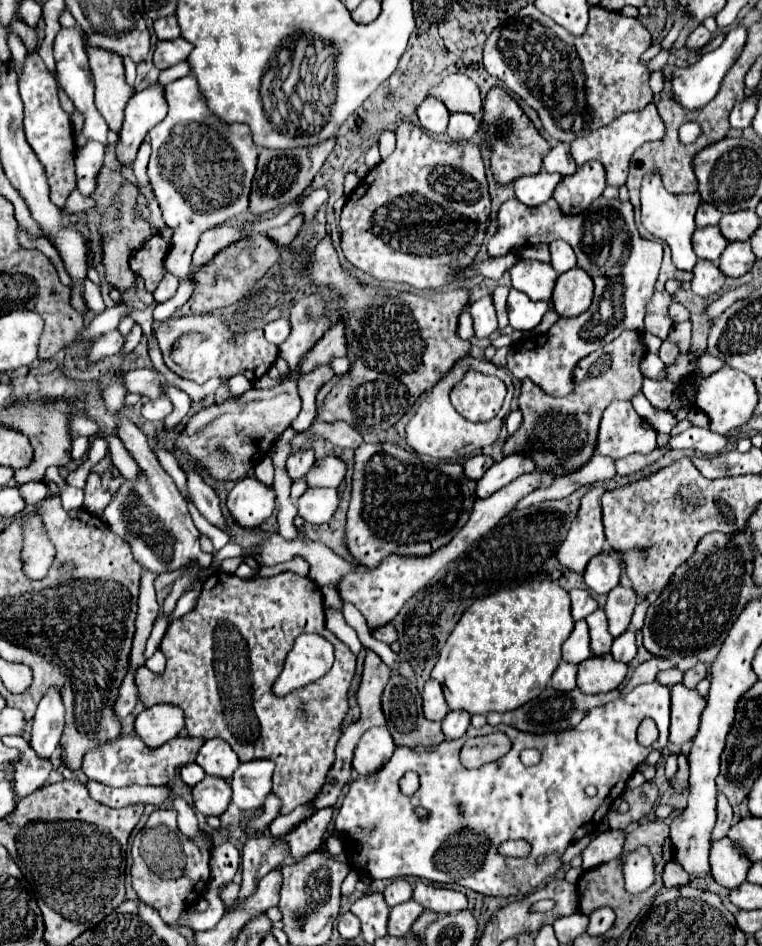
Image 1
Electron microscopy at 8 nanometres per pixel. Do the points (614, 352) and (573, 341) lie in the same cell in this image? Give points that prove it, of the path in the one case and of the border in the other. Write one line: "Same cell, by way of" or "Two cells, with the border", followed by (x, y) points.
Two cells, with the border (574, 370), (574, 366), (584, 356), (588, 356), (588, 354), (592, 354), (598, 348), (602, 348), (604, 344), (617, 338), (624, 330), (631, 330)

